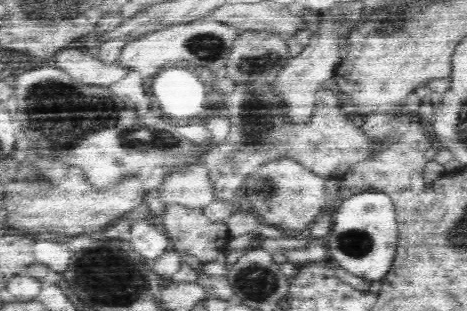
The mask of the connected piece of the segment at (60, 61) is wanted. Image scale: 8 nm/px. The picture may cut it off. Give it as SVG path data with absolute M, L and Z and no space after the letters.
M60 49L62 52L56 58L56 67L60 68L75 82L86 86L98 86L108 88L113 82L123 78L127 72L118 68L116 64L104 66L85 53L82 49Z

